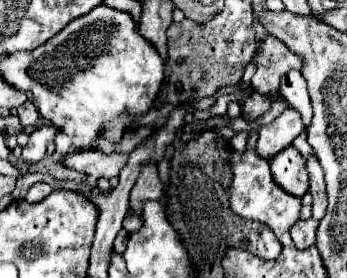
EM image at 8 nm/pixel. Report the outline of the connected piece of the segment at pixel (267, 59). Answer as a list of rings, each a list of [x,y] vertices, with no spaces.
[[[268,35],[254,57],[256,72],[251,79],[254,91],[262,95],[270,95],[278,91],[280,77],[290,69],[302,69],[302,61],[294,55],[280,39]]]

